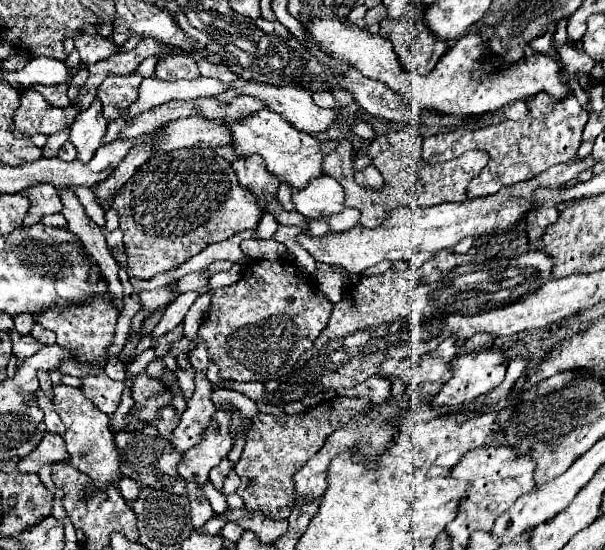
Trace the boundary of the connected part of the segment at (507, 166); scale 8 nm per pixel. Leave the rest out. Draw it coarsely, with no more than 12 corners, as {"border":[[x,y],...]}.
{"border":[[527,100],[531,152],[493,158],[469,198],[531,180],[577,156],[589,118],[577,100]]}

